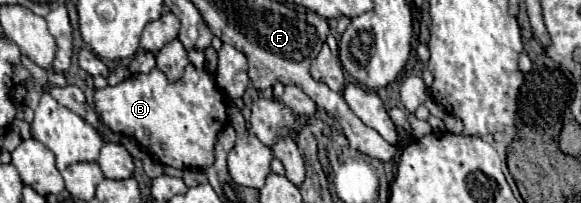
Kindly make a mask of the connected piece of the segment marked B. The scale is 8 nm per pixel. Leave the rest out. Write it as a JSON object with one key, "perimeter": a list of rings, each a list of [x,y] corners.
{"perimeter":[[[188,64],[184,68],[184,76],[176,82],[170,82],[166,74],[158,68],[152,68],[148,74],[130,74],[124,82],[116,86],[106,86],[106,88],[96,90],[94,108],[110,130],[132,136],[150,156],[158,156],[160,164],[182,168],[182,170],[184,168],[208,168],[212,164],[216,136],[228,122],[226,98],[216,86],[212,74],[206,68],[196,68],[194,64]]]}

